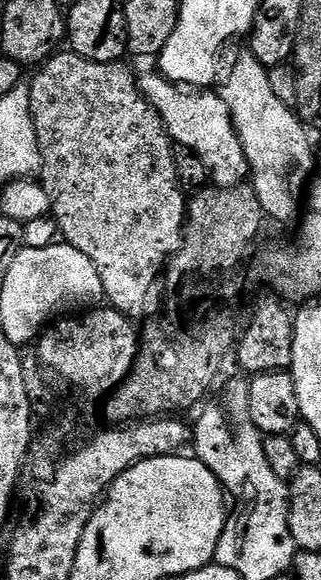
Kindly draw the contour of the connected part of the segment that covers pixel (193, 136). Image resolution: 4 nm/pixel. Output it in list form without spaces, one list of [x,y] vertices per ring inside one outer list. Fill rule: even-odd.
[[[159,72],[144,75],[141,73],[138,81],[146,100],[160,113],[168,126],[168,134],[172,137],[173,143],[176,146],[190,148],[190,152],[197,154],[202,164],[206,164],[211,181],[215,185],[232,188],[241,185],[249,177],[242,140],[219,93],[208,88],[187,90]]]

